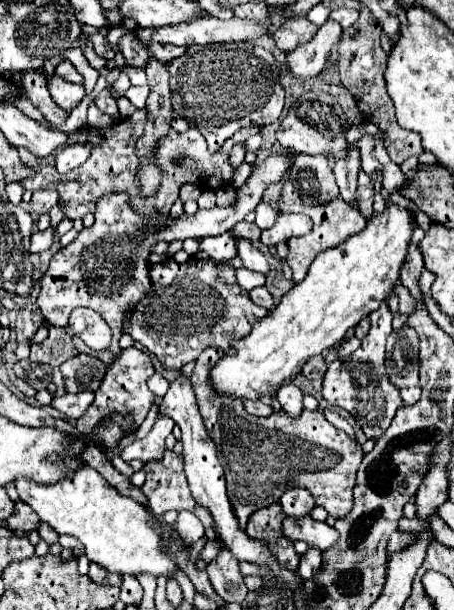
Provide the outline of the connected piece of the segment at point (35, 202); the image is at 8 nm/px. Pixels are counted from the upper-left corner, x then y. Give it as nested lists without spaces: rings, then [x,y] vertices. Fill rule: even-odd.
[[[46,189],[34,191],[32,199],[30,199],[30,207],[38,215],[48,213],[56,203],[58,203],[58,191],[54,191],[54,189],[50,189],[50,191],[46,191]]]

